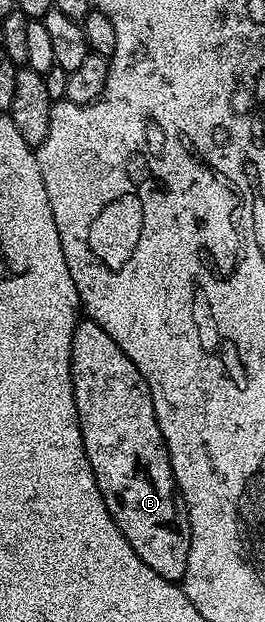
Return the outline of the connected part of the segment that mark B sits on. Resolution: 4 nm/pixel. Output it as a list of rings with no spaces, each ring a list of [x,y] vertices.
[[[87,318],[81,319],[72,331],[72,385],[84,453],[94,470],[106,510],[110,510],[126,542],[134,546],[138,558],[142,558],[142,562],[146,562],[154,574],[173,582],[183,581],[190,558],[190,522],[172,473],[168,447],[164,444],[162,430],[156,421],[154,402],[142,374],[138,374],[138,366],[134,366],[134,362],[122,354],[118,342],[114,342],[114,338],[110,338],[102,326]]]

